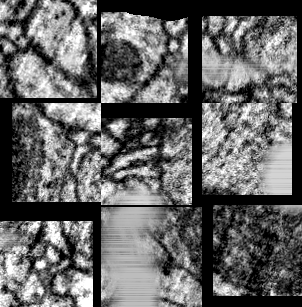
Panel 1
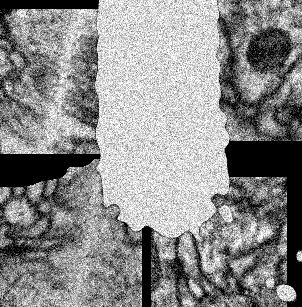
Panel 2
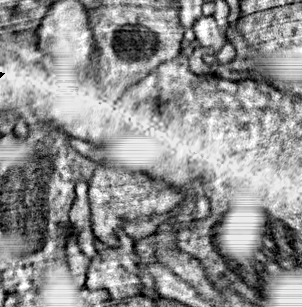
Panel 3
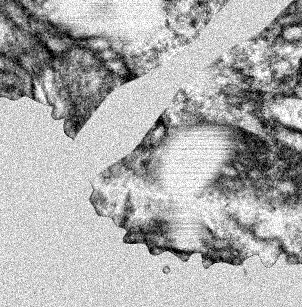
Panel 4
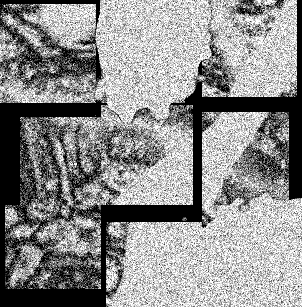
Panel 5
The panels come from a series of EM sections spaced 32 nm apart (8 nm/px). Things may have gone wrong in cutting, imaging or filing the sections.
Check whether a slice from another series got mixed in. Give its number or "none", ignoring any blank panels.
none

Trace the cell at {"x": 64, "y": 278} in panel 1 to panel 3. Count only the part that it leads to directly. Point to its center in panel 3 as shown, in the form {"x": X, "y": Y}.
{"x": 117, "y": 269}

